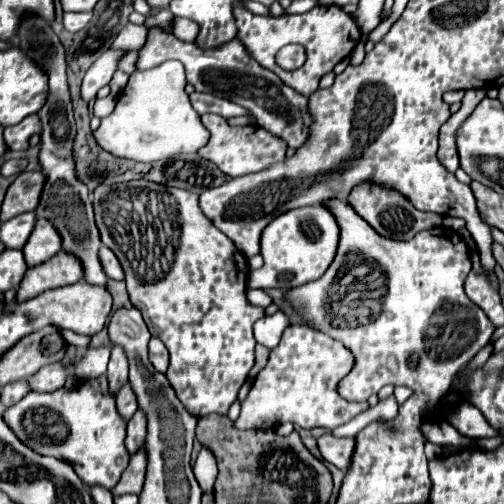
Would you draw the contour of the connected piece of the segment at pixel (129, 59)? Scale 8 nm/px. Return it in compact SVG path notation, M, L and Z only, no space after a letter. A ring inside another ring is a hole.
M129 50L118 63L118 69L125 72L127 75L131 75L136 70L136 61L138 58L138 52L134 50Z

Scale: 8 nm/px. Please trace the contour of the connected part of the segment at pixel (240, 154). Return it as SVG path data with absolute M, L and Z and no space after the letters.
M202 116L204 126L210 130L210 144L206 144L198 154L206 160L212 160L224 174L228 176L244 176L250 172L260 172L274 162L284 160L286 156L286 144L284 140L276 140L270 132L264 132L264 128L254 126L252 128L232 128L226 124L222 116Z

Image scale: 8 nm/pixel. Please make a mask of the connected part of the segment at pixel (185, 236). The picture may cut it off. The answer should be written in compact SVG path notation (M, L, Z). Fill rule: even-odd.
M148 180L114 186L102 184L94 192L94 214L102 244L108 246L122 264L132 306L142 312L150 334L160 338L170 352L166 378L178 400L194 416L208 416L212 412L226 414L254 366L254 322L266 316L264 308L252 306L246 298L250 272L246 256L204 216L198 206L198 194L188 190L168 188ZM152 268L164 268L166 272L160 274Z

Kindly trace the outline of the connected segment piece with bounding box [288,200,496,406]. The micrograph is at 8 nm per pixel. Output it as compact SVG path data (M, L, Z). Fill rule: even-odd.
M332 200L326 204L332 208L340 224L340 248L328 272L310 284L288 290L288 300L306 318L306 324L328 332L328 336L340 340L356 356L356 368L340 382L340 394L350 402L364 402L376 394L382 386L408 386L416 394L424 394L430 406L438 404L438 398L450 390L452 378L490 342L496 326L464 292L464 280L472 270L472 260L466 242L444 226L418 232L410 242L386 240L372 232L360 216L348 208L348 202ZM416 352L420 356L418 370L408 368L408 356Z

